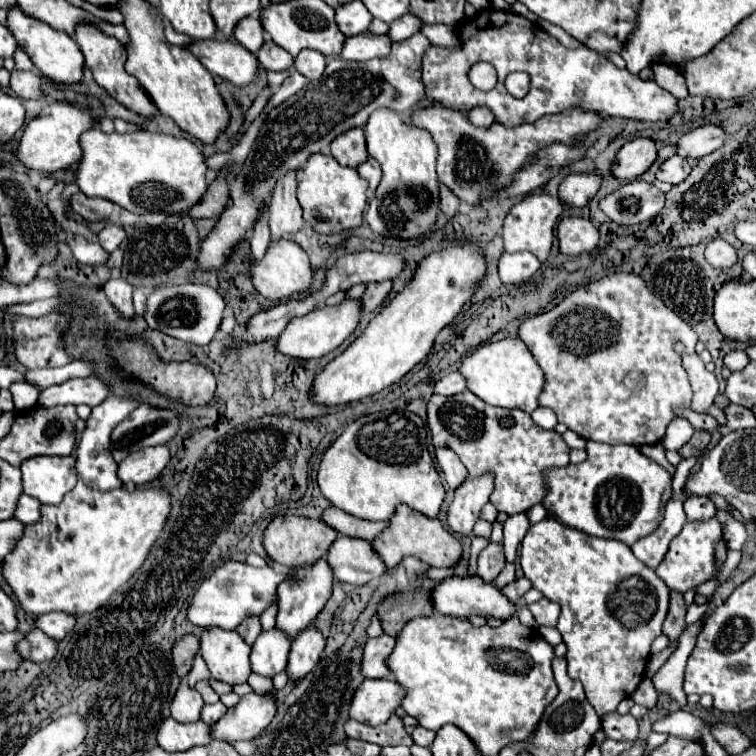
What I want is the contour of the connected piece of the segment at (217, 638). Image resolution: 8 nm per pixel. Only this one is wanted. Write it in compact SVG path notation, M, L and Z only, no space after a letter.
M219 627L203 629L201 653L209 665L211 677L229 685L245 683L251 673L249 653L251 647L237 631L225 631Z

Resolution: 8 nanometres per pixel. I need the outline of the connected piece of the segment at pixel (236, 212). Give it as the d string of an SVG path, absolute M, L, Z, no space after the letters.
M415 33L405 41L391 45L391 53L381 59L369 61L345 61L329 59L325 75L321 81L309 81L299 93L281 103L273 113L269 113L261 133L237 177L231 183L231 207L225 209L217 227L203 241L199 253L199 269L219 269L227 263L231 249L245 237L247 227L255 223L261 205L273 191L273 185L289 169L301 171L313 151L323 151L337 135L353 127L363 127L369 115L379 109L393 109L401 115L411 113L419 101L425 99L425 89L421 85L421 57L429 41Z

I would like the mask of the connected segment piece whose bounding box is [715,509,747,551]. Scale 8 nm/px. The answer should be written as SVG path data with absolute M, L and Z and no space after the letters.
M717 509L715 517L719 519L721 527L723 527L723 539L727 543L727 549L735 549L739 551L741 545L745 543L747 539L747 531L745 531L745 525L741 521L737 521L729 511L725 509Z

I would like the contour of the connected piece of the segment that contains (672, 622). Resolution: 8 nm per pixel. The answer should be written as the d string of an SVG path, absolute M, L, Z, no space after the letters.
M671 591L669 613L667 613L667 619L663 623L663 633L671 641L675 641L683 633L683 625L685 625L685 601L683 601L683 595L677 593L677 591Z

